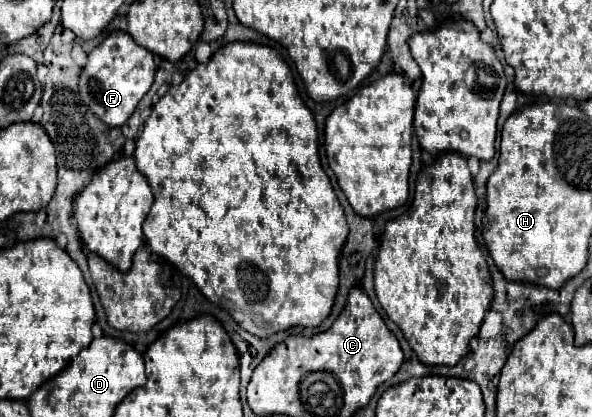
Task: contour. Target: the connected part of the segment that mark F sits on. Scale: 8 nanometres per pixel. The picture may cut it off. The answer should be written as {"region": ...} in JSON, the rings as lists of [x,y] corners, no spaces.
{"region":[[[112,32],[88,54],[88,64],[80,74],[80,96],[84,104],[108,126],[122,126],[136,110],[138,102],[150,90],[156,74],[152,52],[138,46],[128,32]]]}

